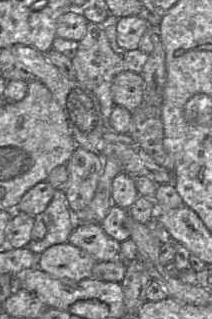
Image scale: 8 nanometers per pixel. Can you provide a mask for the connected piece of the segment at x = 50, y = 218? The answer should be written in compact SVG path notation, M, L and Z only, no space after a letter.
M55 190L54 196L46 210L40 215L44 219L47 234L40 241L31 241L26 247L34 254L40 255L55 244L67 243L76 226L74 214L69 208L64 190Z

